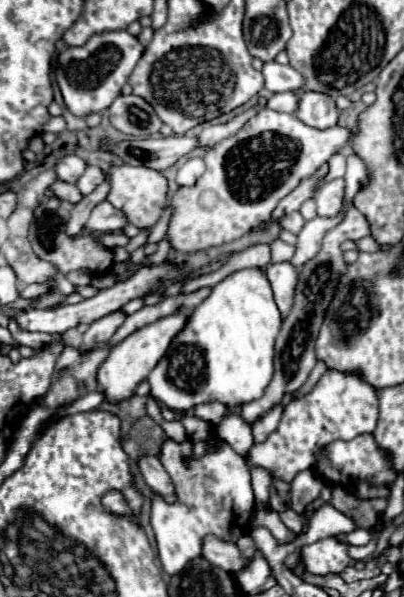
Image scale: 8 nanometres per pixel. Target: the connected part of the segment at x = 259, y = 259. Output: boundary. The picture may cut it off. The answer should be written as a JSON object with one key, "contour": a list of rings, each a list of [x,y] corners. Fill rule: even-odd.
{"contour":[[[261,243],[259,245],[253,245],[253,247],[245,249],[243,253],[233,255],[231,261],[227,261],[219,271],[209,273],[209,275],[203,275],[199,279],[189,279],[183,285],[181,293],[191,293],[191,291],[195,291],[199,287],[205,287],[205,285],[215,287],[215,283],[219,283],[219,279],[223,279],[225,275],[229,275],[233,271],[239,271],[239,269],[245,269],[245,267],[265,267],[269,263],[269,259],[271,259],[269,245],[261,245]]]}

